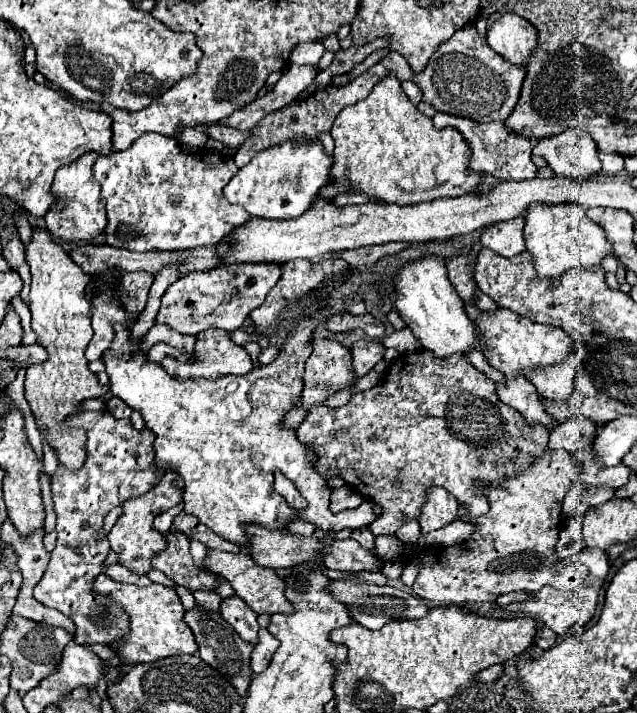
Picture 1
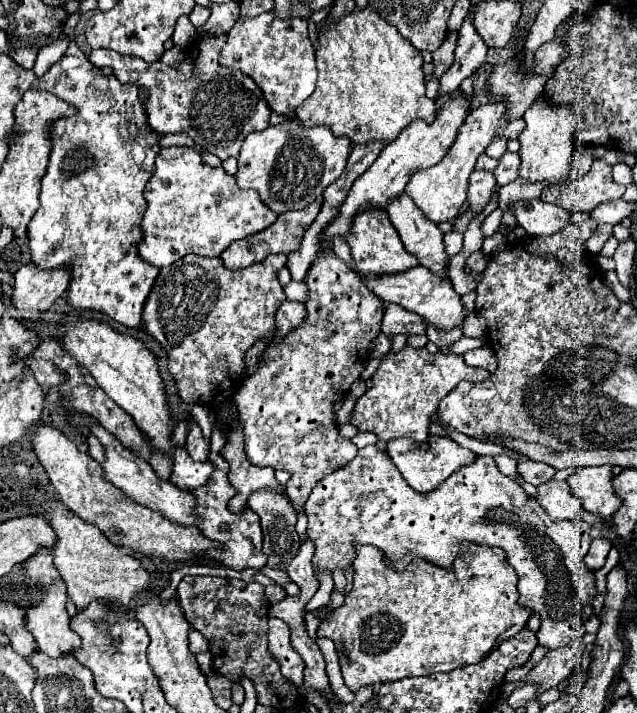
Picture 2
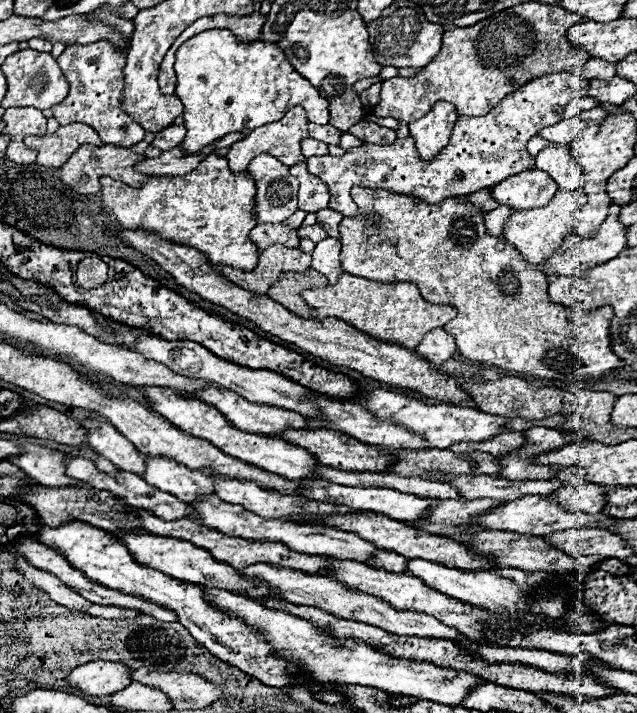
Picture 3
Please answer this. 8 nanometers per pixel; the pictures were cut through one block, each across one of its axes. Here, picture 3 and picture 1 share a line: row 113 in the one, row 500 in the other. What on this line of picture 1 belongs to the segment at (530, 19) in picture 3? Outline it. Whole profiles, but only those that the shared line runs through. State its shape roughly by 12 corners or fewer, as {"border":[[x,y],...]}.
{"border":[[314,340],[296,434],[322,476],[418,520],[428,488],[470,516],[550,450],[462,354],[406,354],[324,402],[350,348]]}

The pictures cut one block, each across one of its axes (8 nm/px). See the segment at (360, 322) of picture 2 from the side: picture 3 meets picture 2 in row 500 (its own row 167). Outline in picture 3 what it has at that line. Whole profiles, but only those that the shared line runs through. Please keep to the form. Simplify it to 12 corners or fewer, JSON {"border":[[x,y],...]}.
{"border":[[294,164],[290,174],[300,180],[298,208],[310,214],[328,206],[326,184]]}

